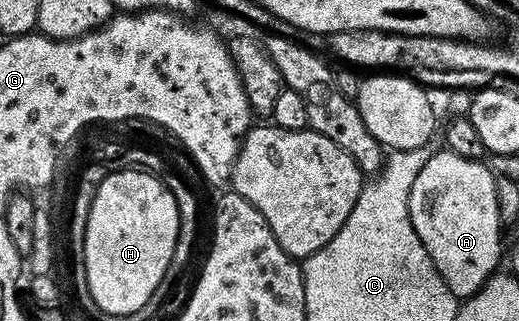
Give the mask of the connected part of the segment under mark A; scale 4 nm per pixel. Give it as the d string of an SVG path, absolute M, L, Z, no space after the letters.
M448 151L434 152L411 187L409 210L415 235L427 247L431 263L456 297L475 295L485 280L498 272L501 208L497 202L497 177L485 161L463 159L463 155Z

